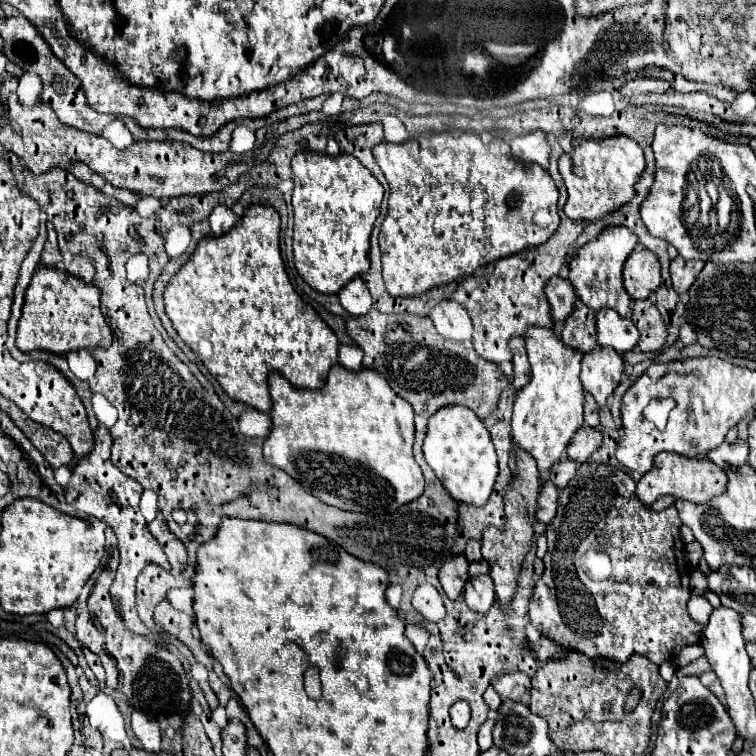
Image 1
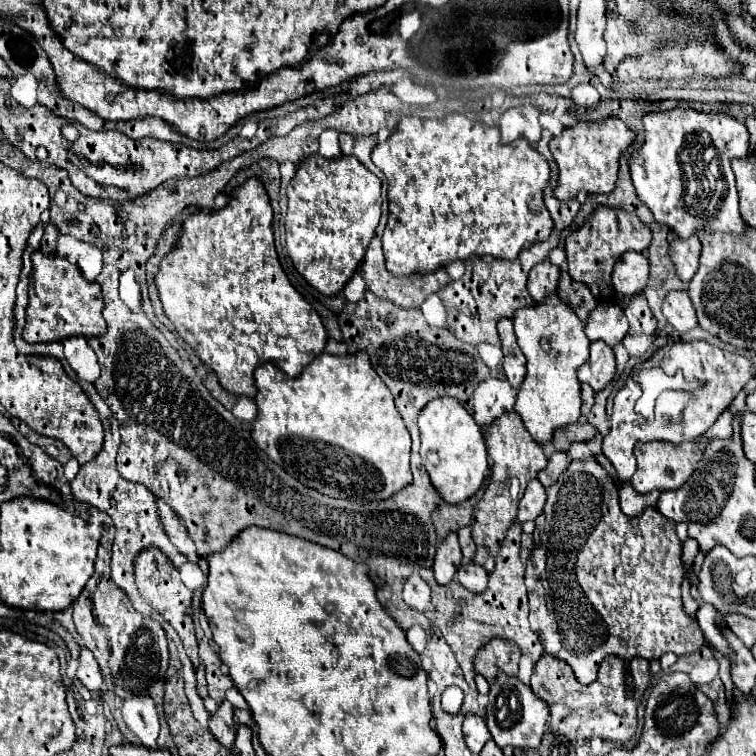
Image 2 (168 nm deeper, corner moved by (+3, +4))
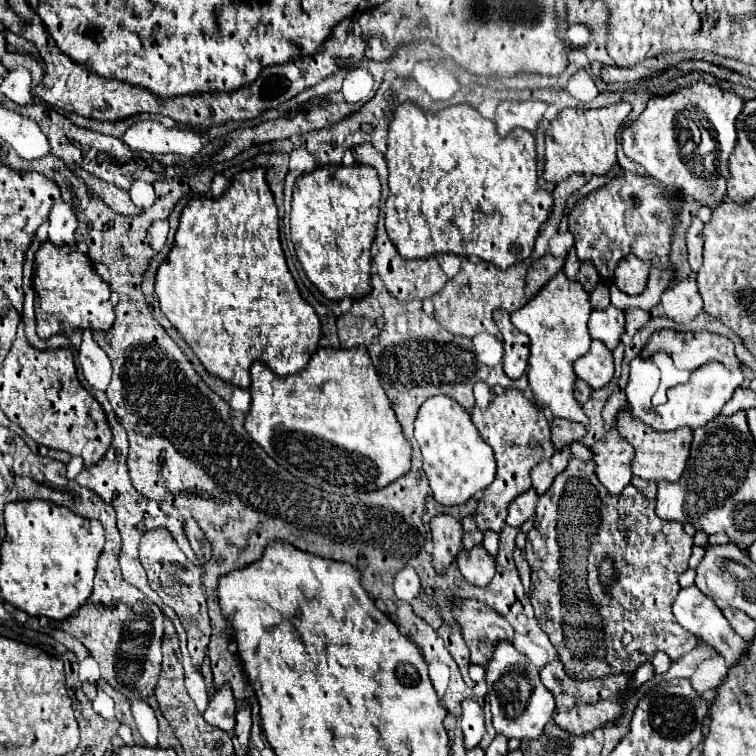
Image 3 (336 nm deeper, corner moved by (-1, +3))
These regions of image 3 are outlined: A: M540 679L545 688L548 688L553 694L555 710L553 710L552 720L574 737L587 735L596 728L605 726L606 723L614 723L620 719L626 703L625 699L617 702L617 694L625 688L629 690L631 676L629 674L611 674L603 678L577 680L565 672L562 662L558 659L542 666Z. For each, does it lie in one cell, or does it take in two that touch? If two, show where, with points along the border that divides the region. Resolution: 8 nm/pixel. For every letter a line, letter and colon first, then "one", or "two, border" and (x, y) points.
A: one

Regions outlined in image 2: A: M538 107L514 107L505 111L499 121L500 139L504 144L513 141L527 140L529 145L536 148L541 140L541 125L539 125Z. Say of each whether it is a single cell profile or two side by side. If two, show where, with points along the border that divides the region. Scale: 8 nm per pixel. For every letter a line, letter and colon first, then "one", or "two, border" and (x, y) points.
A: one

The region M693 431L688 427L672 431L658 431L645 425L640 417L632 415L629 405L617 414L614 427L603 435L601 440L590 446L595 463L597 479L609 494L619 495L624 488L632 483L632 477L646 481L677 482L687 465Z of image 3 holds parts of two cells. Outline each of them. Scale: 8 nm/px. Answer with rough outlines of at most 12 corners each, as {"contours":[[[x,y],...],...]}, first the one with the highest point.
{"contours":[[[629,405],[614,427],[634,448],[634,477],[677,482],[693,439],[688,427],[654,430]],[[616,427],[590,446],[609,494],[632,483],[634,448]]]}

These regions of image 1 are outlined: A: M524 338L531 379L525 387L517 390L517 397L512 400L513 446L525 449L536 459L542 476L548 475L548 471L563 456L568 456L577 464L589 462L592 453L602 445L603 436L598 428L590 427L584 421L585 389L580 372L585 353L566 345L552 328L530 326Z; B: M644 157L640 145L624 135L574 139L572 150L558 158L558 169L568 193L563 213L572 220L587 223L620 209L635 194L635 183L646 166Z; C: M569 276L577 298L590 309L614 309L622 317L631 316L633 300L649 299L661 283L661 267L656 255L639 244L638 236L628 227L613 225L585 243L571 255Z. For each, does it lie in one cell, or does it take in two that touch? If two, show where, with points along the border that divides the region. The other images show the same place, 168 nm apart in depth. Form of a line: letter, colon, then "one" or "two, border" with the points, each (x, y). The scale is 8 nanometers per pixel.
A: two, border (584, 424), (569, 439), (565, 448), (565, 455)
B: one
C: two, border (639, 245), (625, 259), (622, 266), (623, 288), (632, 300)

